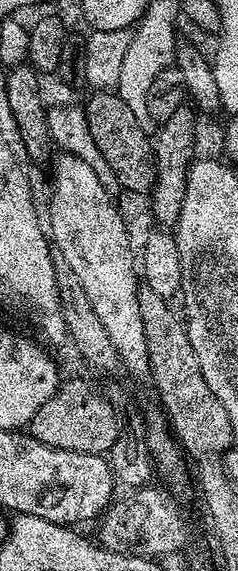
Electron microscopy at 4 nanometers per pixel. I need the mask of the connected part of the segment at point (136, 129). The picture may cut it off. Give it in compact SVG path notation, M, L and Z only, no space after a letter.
M99 90L91 95L91 98L84 102L86 119L88 120L88 128L92 132L92 140L96 140L96 148L106 161L107 171L118 177L118 182L124 189L131 190L134 194L144 193L145 195L155 185L155 154L151 135L150 138L146 135L148 133L147 127L142 126L139 120L136 120L132 108L128 108L128 104L124 104L124 100L118 93Z

